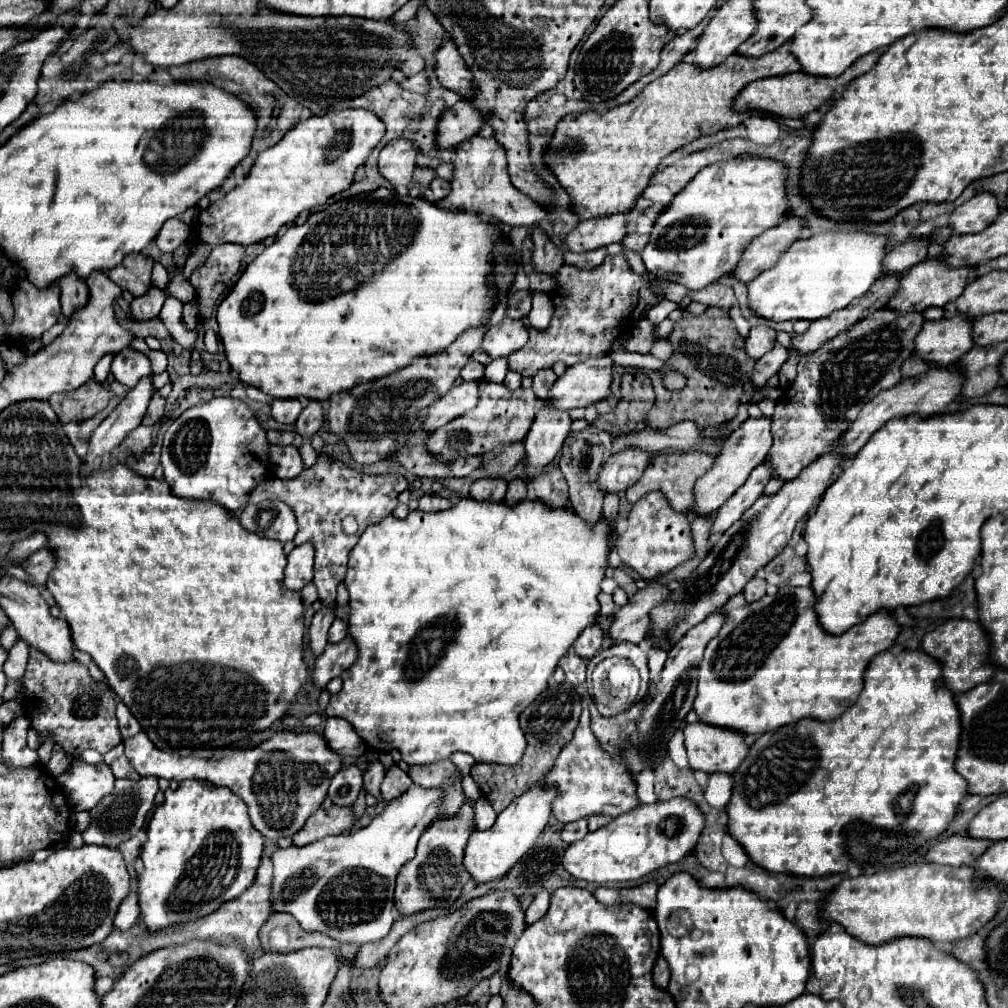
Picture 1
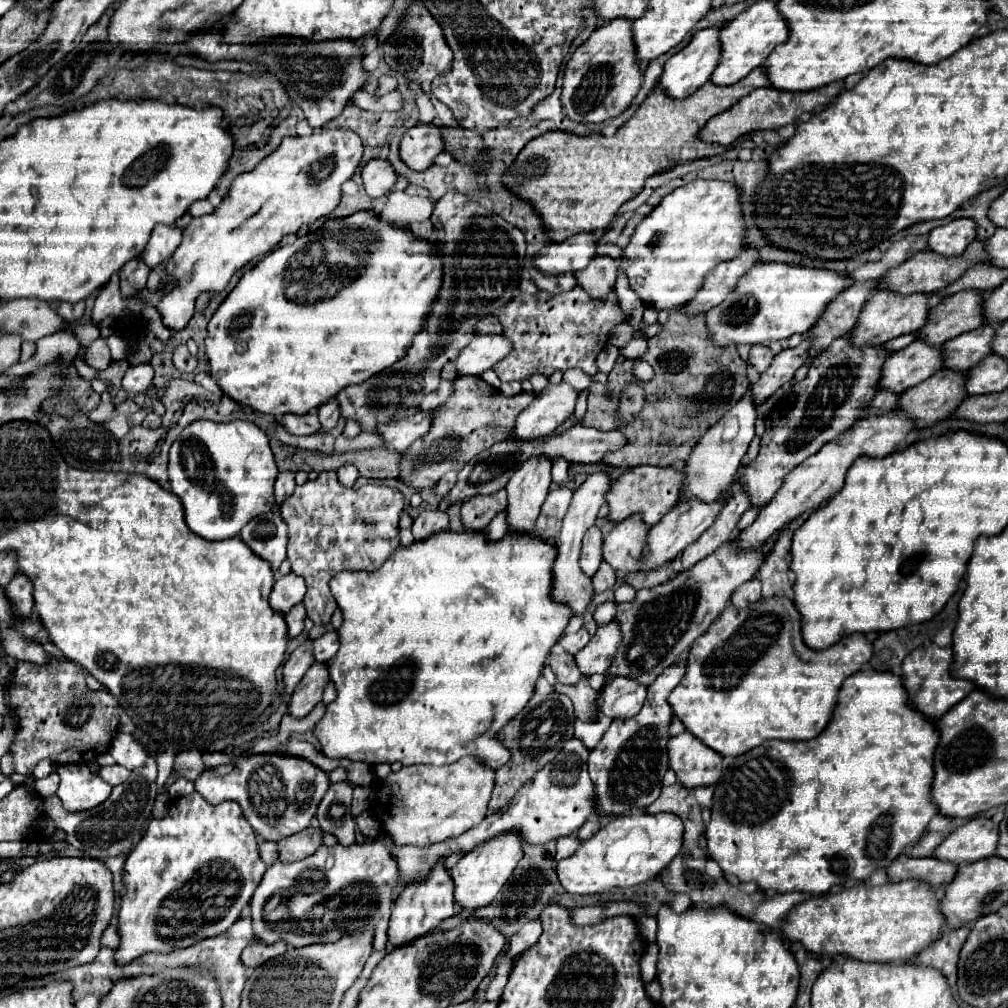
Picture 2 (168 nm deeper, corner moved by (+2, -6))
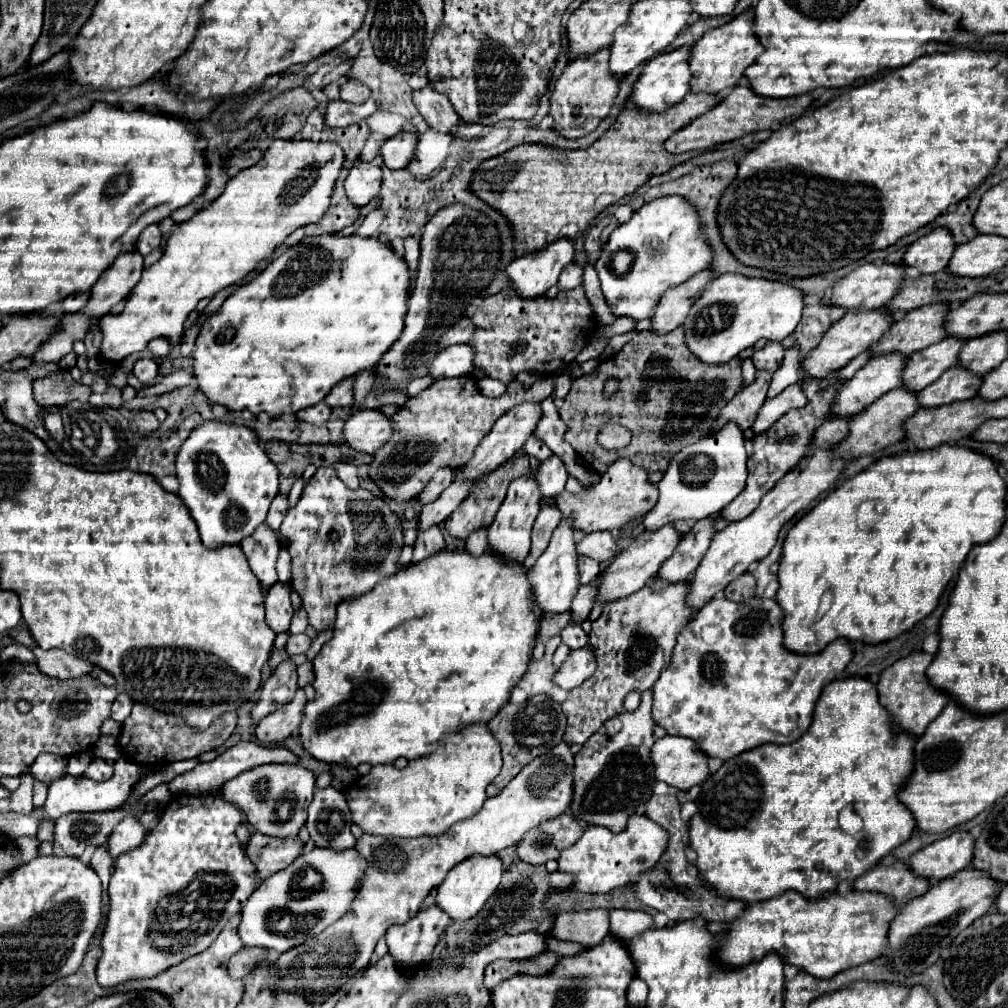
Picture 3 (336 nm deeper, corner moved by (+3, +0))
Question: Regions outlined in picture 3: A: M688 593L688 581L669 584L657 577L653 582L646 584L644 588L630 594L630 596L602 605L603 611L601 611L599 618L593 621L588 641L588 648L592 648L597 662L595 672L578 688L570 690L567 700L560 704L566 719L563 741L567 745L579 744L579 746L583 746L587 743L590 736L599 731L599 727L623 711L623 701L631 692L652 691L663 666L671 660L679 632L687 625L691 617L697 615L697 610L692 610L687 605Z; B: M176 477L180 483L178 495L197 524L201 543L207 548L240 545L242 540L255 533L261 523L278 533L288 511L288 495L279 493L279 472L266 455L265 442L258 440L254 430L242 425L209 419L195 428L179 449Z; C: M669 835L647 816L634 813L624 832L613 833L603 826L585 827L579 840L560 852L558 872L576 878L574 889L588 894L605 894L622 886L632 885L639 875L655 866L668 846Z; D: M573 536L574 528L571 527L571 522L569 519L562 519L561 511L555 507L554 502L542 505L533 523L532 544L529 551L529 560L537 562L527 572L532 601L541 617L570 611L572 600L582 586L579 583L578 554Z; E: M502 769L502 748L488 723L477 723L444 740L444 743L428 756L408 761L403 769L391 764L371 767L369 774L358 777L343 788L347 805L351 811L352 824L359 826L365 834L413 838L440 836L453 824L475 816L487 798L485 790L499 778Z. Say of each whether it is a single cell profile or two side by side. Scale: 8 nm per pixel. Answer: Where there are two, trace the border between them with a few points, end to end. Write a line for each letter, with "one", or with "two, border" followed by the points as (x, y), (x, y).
A: one
B: two, border (278, 492), (270, 501), (264, 522)
C: one
D: two, border (561, 518), (554, 528), (546, 548), (537, 559)
E: one

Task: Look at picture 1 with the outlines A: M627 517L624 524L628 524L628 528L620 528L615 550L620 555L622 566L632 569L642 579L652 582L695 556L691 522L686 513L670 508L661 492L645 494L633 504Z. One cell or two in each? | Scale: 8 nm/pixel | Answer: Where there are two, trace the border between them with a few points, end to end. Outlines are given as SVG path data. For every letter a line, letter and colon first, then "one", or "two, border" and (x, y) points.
A: one

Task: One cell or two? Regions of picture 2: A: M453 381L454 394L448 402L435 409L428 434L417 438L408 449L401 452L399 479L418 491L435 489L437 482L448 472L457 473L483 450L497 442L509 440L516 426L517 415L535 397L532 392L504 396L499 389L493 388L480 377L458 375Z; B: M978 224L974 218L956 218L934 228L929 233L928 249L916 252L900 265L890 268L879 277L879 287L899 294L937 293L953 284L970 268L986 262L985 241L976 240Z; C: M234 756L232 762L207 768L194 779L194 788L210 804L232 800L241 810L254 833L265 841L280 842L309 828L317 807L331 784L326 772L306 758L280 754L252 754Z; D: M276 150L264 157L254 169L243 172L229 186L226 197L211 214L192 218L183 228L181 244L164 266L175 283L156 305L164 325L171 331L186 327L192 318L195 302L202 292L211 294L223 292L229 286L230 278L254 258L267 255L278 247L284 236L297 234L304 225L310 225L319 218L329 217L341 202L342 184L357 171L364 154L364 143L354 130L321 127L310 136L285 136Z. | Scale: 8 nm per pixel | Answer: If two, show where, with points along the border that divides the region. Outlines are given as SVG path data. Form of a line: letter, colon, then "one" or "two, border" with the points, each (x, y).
A: one
B: two, border (975, 239), (959, 254), (954, 256), (942, 255), (935, 250), (928, 249)
C: one
D: one

